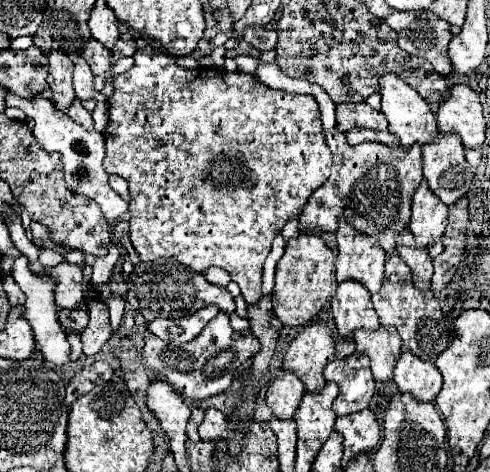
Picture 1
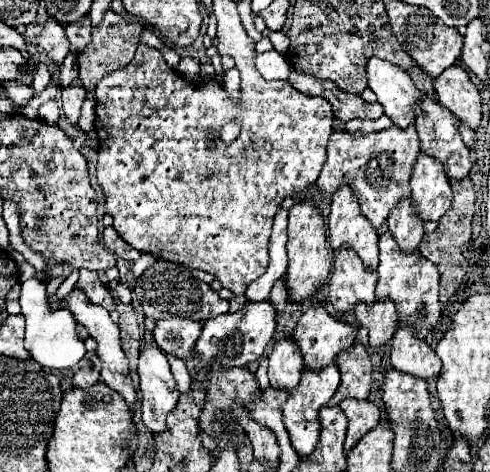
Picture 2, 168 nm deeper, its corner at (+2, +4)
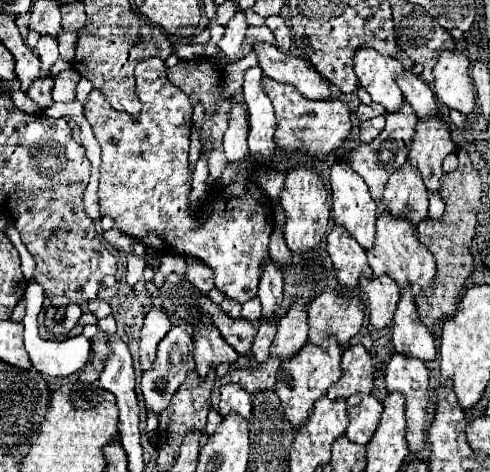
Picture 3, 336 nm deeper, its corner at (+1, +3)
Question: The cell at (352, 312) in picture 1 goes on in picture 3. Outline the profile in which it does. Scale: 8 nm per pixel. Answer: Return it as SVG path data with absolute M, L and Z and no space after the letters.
M334 227L328 235L328 255L332 259L336 281L344 289L358 287L358 279L372 279L366 251L346 233L346 229Z

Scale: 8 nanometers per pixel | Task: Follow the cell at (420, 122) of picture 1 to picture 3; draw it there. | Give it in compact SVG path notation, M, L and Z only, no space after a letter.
M358 49L354 55L354 71L360 79L360 85L370 93L372 101L386 107L388 113L402 109L402 91L396 83L396 77L406 69L398 59L384 57L374 49Z

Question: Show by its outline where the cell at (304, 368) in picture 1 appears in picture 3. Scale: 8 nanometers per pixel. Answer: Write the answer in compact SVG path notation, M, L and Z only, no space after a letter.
M322 293L308 305L308 341L326 349L330 335L344 347L360 331L364 303L348 293Z

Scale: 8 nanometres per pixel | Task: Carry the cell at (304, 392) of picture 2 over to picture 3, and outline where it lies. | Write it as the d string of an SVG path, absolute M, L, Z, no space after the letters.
M330 337L328 349L314 349L314 345L308 343L306 347L302 347L302 353L298 353L298 357L294 357L294 361L282 361L282 365L280 365L282 373L278 373L278 385L274 391L280 397L280 403L286 411L286 419L292 423L294 429L300 429L302 425L306 425L316 399L324 397L328 393L330 385L334 385L340 379L340 375L342 375L340 359L342 359L342 351L340 351L338 343L334 341L334 337Z

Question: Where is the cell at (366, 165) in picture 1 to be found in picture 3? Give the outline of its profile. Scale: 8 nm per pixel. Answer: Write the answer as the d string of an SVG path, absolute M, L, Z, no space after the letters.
M404 101L402 109L398 113L388 113L386 115L386 127L384 127L384 131L372 143L358 143L346 155L340 157L340 161L346 159L346 163L356 173L360 173L360 177L370 187L370 193L372 193L372 199L374 201L380 201L382 199L382 193L386 189L386 181L390 179L390 175L408 161L412 137L416 133L416 123L418 123L418 117L416 117L414 109L410 109L410 105Z

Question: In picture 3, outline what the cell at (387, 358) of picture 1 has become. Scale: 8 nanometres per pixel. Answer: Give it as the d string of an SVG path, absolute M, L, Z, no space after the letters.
M372 277L360 281L360 293L368 305L368 321L372 329L386 329L392 325L396 303L400 299L398 285L390 277Z

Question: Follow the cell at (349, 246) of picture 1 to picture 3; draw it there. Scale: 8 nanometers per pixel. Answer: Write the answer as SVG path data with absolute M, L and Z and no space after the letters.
M344 161L334 163L332 175L330 175L330 185L332 185L332 211L334 211L334 223L338 227L344 227L358 243L362 249L372 249L374 247L374 237L376 237L376 203L370 197L370 189L364 183L364 179L350 169Z

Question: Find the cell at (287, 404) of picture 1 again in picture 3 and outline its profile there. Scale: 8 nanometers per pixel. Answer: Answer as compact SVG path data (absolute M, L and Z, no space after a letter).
M294 301L290 311L278 319L278 331L270 347L270 357L290 359L308 343L306 303Z

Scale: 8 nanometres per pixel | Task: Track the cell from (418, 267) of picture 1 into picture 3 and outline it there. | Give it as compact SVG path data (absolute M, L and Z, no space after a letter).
M412 165L398 169L394 177L386 183L384 205L394 217L404 217L410 225L418 225L428 215L428 193Z

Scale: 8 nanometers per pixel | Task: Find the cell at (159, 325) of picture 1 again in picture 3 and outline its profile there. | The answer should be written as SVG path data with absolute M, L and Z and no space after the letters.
M174 325L166 333L166 337L160 341L158 353L156 353L156 361L154 361L154 369L152 369L152 373L144 373L142 381L140 381L140 389L142 389L142 395L144 395L148 411L162 413L166 409L166 405L170 403L174 391L184 383L186 375L196 369L192 351L194 351L192 335L184 327L180 327L180 325Z

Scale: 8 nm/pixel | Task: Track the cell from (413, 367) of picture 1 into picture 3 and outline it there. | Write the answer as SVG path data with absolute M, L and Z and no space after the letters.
M402 293L394 313L392 343L396 353L416 357L424 363L436 359L436 345L428 327L420 321L412 293Z

